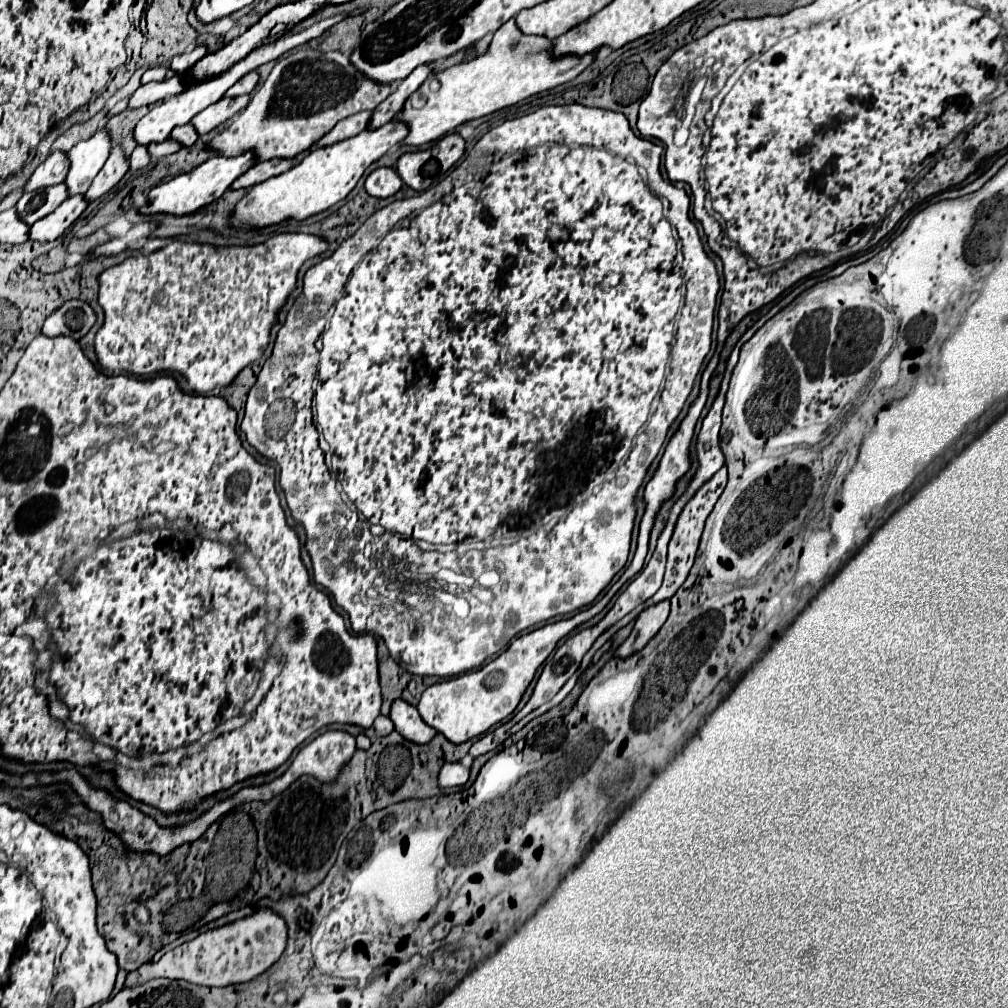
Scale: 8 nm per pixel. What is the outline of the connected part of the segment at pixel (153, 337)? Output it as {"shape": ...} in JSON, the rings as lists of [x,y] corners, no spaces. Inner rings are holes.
{"shape":[[[282,233],[276,237],[270,237],[266,243],[256,245],[256,247],[224,247],[224,249],[214,249],[214,247],[206,247],[206,245],[198,245],[198,243],[182,243],[178,239],[174,239],[168,247],[150,253],[146,257],[128,257],[124,263],[106,269],[98,279],[100,279],[100,305],[104,309],[104,325],[96,335],[96,353],[100,359],[102,368],[114,371],[114,374],[128,373],[144,377],[144,375],[152,375],[152,373],[162,373],[162,371],[178,371],[188,379],[188,385],[192,391],[196,393],[212,393],[216,387],[226,387],[234,381],[234,377],[252,361],[258,361],[262,357],[262,349],[268,345],[270,339],[270,329],[272,329],[272,321],[276,321],[278,311],[282,309],[282,305],[286,303],[288,295],[292,289],[296,289],[296,273],[302,267],[304,261],[320,255],[328,245],[324,243],[324,239],[314,237],[314,235],[304,235],[304,233]]]}

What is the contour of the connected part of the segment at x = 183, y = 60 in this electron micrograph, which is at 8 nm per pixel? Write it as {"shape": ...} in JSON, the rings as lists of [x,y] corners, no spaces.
{"shape":[[[198,45],[198,47],[194,47],[194,51],[190,51],[190,53],[182,53],[182,55],[174,57],[174,59],[172,59],[172,69],[174,69],[176,73],[184,73],[184,71],[188,71],[194,63],[198,63],[198,61],[206,55],[206,51],[208,51],[206,45]]]}

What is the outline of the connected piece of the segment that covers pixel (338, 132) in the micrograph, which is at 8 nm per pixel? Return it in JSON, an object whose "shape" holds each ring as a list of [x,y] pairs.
{"shape":[[[362,111],[362,113],[356,113],[344,121],[340,121],[328,135],[324,135],[312,149],[318,149],[318,147],[326,147],[326,145],[332,145],[332,143],[338,143],[342,139],[348,139],[348,137],[354,137],[358,133],[362,133],[366,127],[368,127],[368,119],[370,119],[370,111]]]}

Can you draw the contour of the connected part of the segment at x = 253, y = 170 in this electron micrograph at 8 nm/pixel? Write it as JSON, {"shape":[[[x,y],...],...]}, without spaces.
{"shape":[[[306,153],[294,157],[292,161],[262,161],[262,163],[256,163],[244,175],[240,175],[240,179],[236,179],[236,183],[232,183],[230,189],[248,189],[256,183],[270,179],[270,177],[276,177],[276,175],[288,171],[290,167],[298,165],[302,161],[302,157],[306,157]]]}

